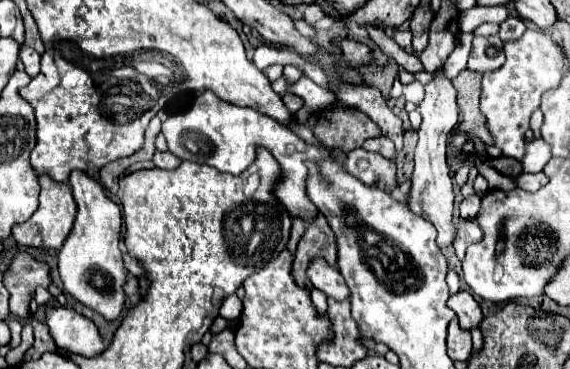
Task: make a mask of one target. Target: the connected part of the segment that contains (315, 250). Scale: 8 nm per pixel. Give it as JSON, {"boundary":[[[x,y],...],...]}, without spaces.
{"boundary":[[[317,216],[315,220],[311,220],[305,228],[305,234],[301,236],[299,244],[297,244],[297,252],[295,252],[295,264],[293,264],[293,276],[295,282],[301,288],[311,290],[311,282],[307,276],[307,268],[315,258],[323,258],[327,260],[329,266],[335,266],[337,260],[337,250],[335,250],[335,236],[333,230],[329,228],[329,224],[325,222],[325,216]]]}

